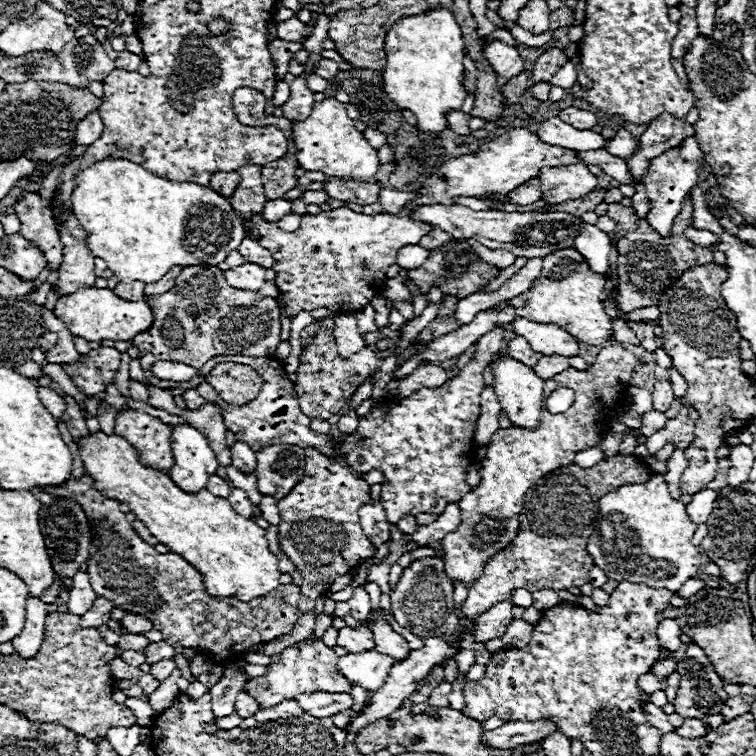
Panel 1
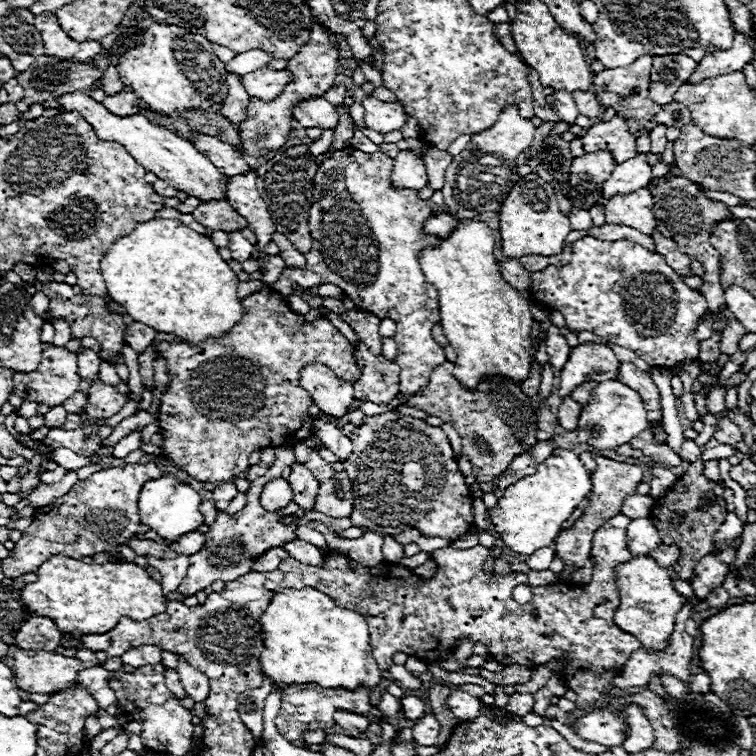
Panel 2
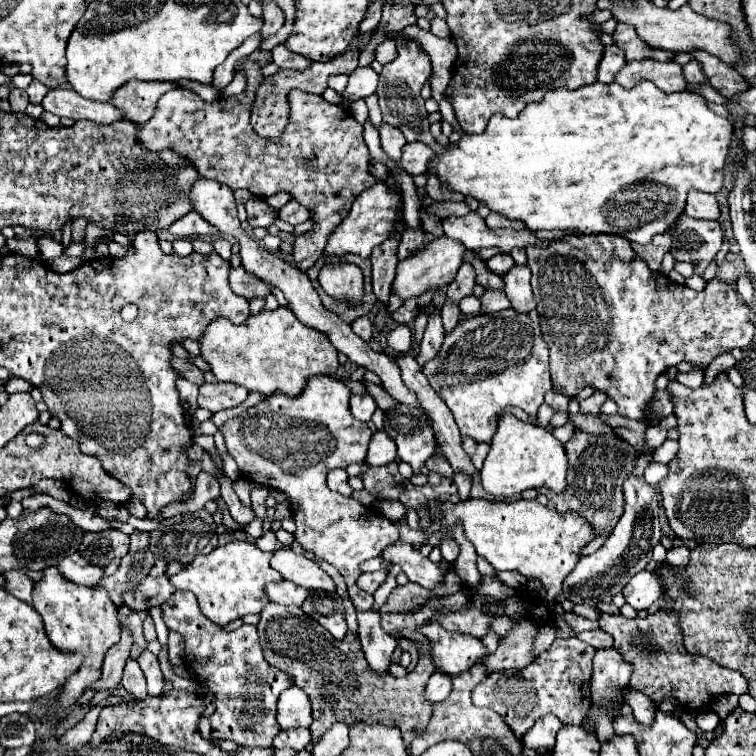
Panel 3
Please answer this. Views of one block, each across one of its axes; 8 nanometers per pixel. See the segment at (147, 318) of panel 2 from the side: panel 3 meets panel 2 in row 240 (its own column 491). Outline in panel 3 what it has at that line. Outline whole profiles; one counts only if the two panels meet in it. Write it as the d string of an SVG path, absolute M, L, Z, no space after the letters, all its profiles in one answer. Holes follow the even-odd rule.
M642 80L640 84L636 84L630 90L626 90L614 82L612 84L596 82L596 84L588 84L586 88L578 88L578 90L566 90L566 88L550 90L542 98L542 102L526 104L526 108L516 118L506 118L502 114L494 114L482 134L466 134L456 144L448 142L444 154L430 158L426 172L436 174L442 188L446 188L450 192L460 192L464 196L472 196L478 202L486 204L490 208L490 212L502 214L508 220L520 220L520 222L524 222L526 230L530 230L530 232L536 232L536 230L580 230L582 234L606 232L606 234L618 234L618 236L638 242L638 244L648 244L654 234L664 232L684 212L688 190L700 190L700 192L708 192L708 194L718 194L722 190L722 182L724 182L722 170L726 164L728 144L732 140L732 134L734 134L732 122L722 116L716 116L712 110L708 110L706 100L694 92L684 90L684 92L666 94L648 80Z

